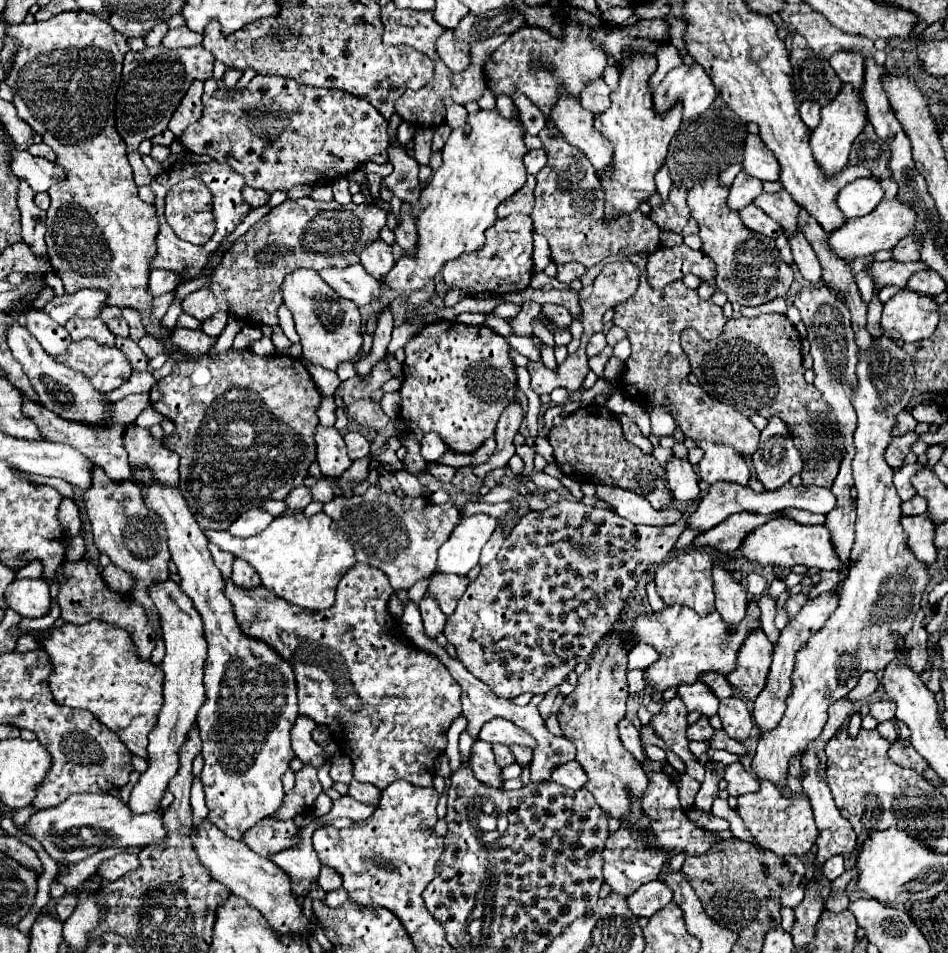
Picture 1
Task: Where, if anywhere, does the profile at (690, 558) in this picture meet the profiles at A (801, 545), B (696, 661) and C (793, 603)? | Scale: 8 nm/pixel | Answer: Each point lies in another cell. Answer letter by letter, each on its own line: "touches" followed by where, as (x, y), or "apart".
A: apart
B: touches (691, 608)
C: apart

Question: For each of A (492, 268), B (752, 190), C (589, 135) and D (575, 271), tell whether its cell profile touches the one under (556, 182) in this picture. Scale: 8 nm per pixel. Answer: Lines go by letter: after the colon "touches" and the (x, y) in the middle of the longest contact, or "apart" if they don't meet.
A: touches (532, 223)
B: apart
C: touches (573, 145)
D: touches (574, 261)

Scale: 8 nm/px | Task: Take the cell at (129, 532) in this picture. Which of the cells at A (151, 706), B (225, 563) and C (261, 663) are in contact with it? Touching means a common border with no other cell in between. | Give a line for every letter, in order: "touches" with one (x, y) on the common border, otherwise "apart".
A: touches (152, 664)
B: apart
C: touches (155, 514)

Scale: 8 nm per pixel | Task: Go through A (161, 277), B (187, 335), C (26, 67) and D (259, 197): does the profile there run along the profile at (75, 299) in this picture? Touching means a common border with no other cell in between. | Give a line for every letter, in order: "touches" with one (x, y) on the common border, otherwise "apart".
A: apart
B: apart
C: touches (91, 288)
D: apart

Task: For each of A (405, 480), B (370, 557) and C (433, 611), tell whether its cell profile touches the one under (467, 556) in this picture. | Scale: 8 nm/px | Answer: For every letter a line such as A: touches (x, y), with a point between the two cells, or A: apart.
A: apart
B: touches (450, 534)
C: apart

